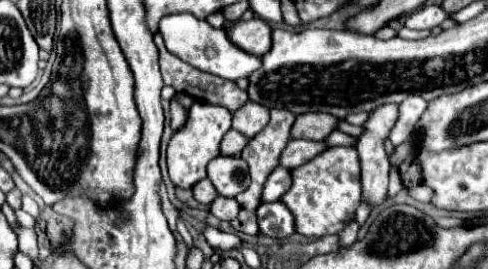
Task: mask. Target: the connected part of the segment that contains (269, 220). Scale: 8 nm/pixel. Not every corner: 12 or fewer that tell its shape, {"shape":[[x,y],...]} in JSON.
{"shape":[[281,201],[261,203],[259,231],[267,237],[295,233],[293,215]]}

